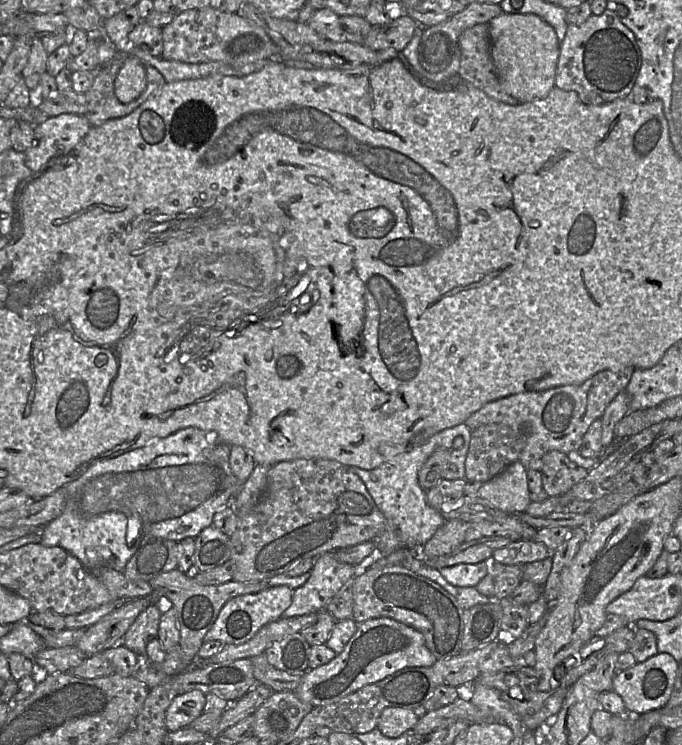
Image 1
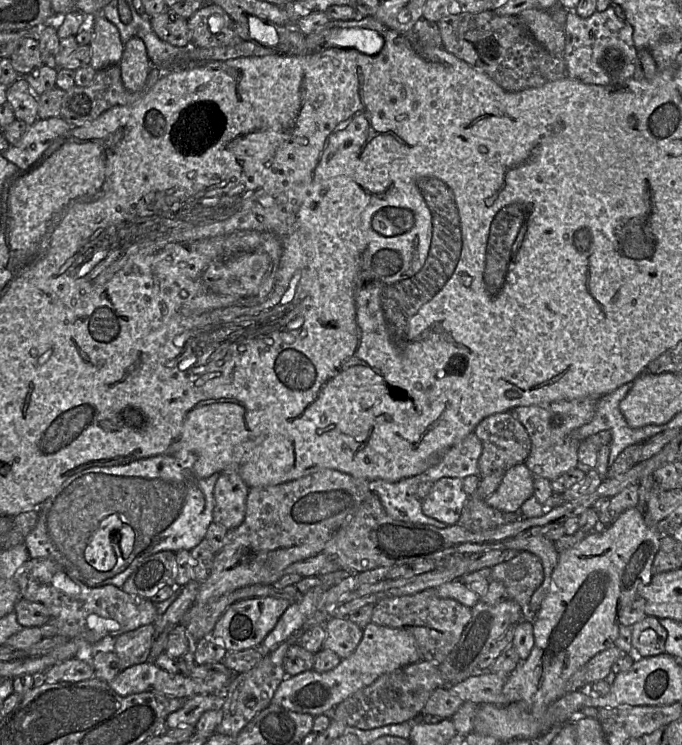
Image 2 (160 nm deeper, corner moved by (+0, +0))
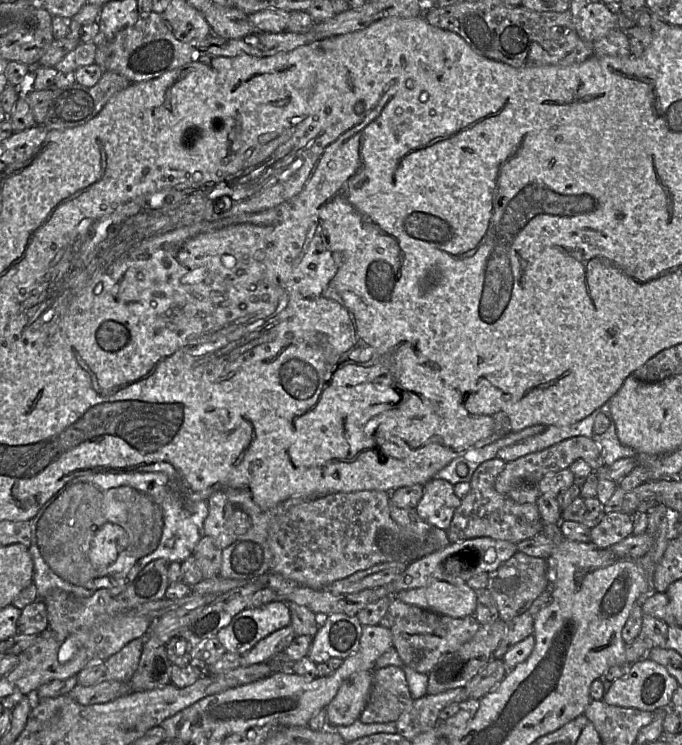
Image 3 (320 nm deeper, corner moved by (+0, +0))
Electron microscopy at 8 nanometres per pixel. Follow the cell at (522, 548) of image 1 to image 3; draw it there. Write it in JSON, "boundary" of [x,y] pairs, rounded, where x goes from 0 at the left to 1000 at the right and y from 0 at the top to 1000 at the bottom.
{"boundary":[[[913,687],[887,690],[877,705],[867,709],[867,726],[878,737],[891,737],[928,715],[928,691]]]}

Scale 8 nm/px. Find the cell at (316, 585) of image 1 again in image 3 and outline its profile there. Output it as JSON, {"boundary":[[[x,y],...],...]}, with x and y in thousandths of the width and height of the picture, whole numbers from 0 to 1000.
{"boundary":[[[427,838],[397,850],[358,879],[353,879],[353,894],[367,894],[399,886],[415,875],[433,855],[434,852]]]}

